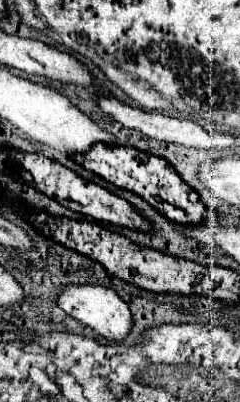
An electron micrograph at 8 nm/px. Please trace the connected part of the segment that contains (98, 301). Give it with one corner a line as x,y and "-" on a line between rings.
67,285
57,295
57,305
73,319
95,329
99,335
103,335
105,339
111,339
111,341
115,341
115,339
119,341
119,339
127,337
127,333
133,325
131,311
129,311
127,303
113,289
107,289
101,285

